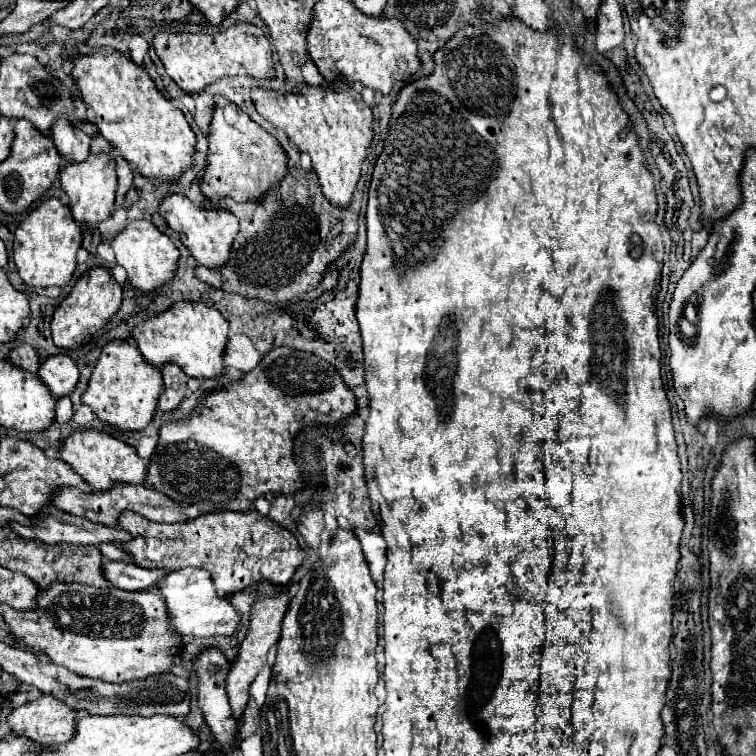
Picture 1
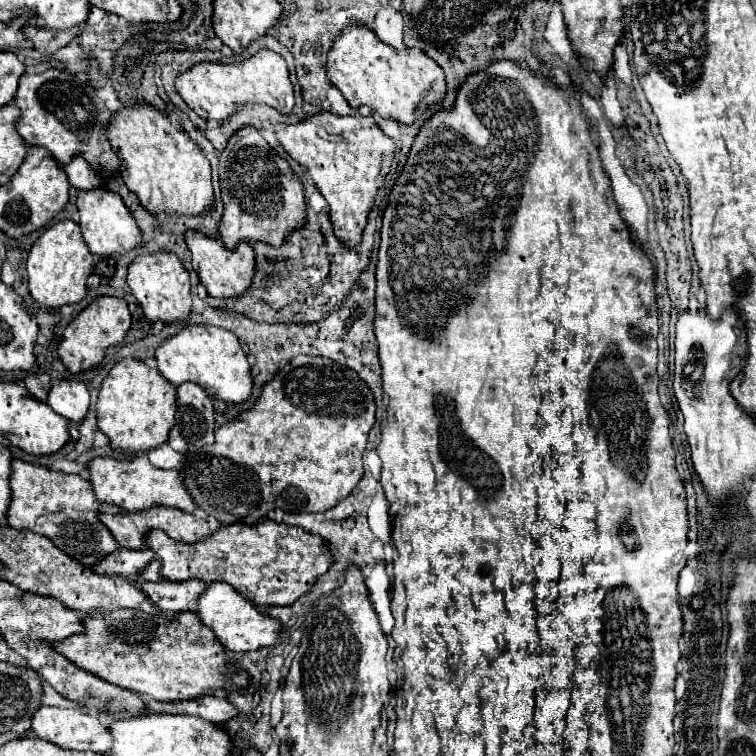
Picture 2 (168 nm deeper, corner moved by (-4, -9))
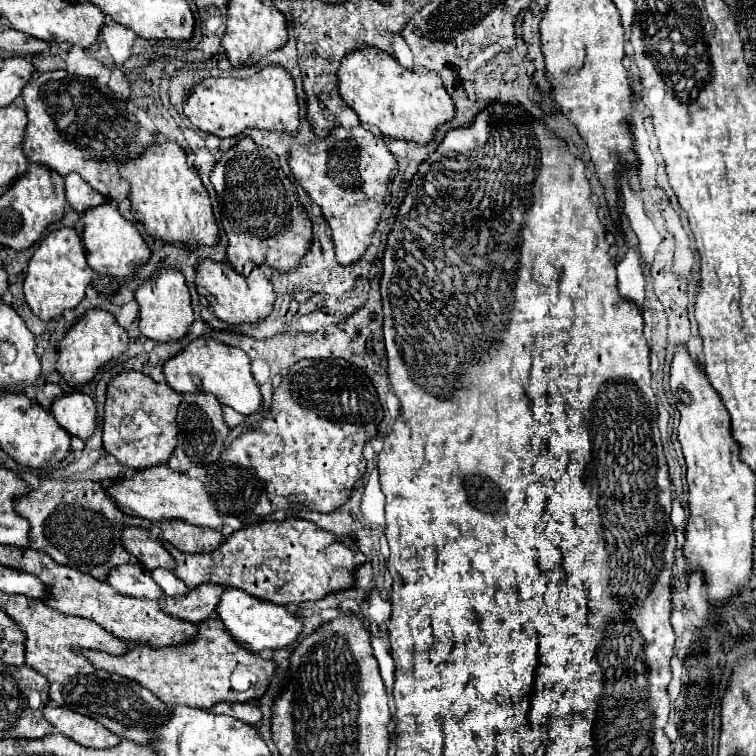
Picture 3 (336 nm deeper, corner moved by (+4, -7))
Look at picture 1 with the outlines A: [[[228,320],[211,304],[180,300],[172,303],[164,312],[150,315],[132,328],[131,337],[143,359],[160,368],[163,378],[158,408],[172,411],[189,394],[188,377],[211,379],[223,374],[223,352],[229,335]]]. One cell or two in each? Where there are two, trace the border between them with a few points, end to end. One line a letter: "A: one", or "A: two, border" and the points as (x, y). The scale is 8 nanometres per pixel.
A: two, border (159, 367), (164, 362), (170, 361), (175, 363), (187, 377)

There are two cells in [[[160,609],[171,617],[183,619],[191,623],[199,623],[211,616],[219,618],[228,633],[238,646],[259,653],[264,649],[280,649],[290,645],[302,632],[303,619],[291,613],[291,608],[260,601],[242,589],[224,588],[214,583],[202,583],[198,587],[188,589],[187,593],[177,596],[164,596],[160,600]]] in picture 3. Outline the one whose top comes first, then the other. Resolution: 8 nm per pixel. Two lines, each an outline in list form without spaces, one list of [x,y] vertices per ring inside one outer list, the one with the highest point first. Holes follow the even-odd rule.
[[[202,583],[198,587],[188,589],[187,593],[177,596],[164,596],[160,600],[160,609],[171,617],[183,619],[191,623],[215,616],[215,608],[221,600],[224,586],[214,583]]]
[[[224,588],[221,600],[215,608],[215,617],[223,622],[228,633],[238,646],[259,653],[264,649],[280,649],[290,645],[302,632],[303,619],[291,613],[291,608],[260,601],[242,589]]]

